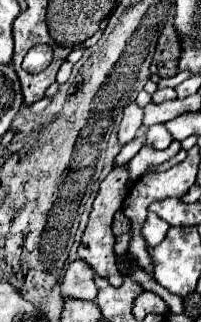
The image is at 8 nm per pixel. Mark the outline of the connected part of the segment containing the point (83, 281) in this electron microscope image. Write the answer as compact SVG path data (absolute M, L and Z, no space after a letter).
M83 260L71 262L63 280L61 280L61 298L93 302L97 296L93 274L95 272L89 268L87 262L83 262Z

